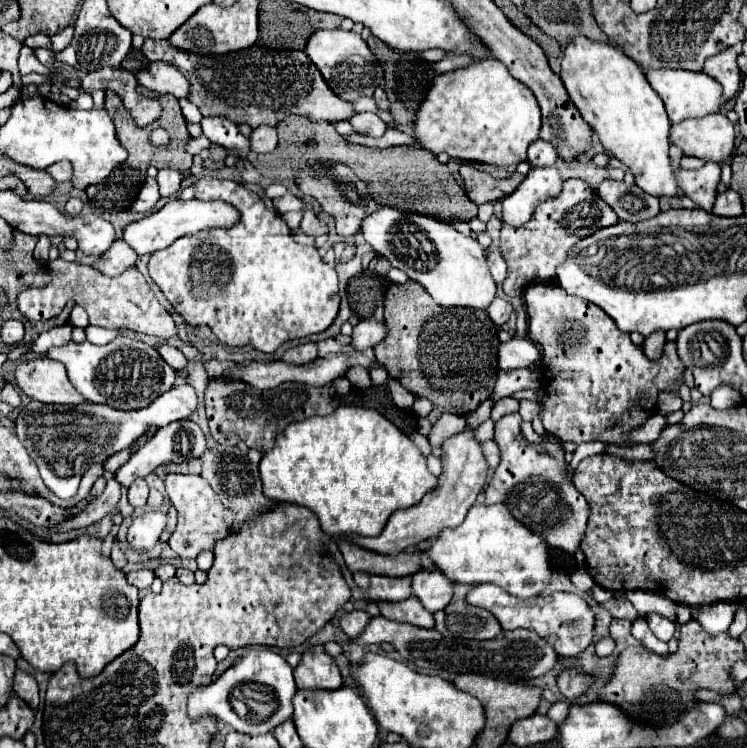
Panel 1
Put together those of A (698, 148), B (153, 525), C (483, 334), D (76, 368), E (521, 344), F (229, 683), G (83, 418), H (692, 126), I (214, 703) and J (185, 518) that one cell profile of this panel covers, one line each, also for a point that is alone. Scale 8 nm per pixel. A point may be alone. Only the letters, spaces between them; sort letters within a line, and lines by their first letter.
A H
B
C
D
E
F I
G
J

